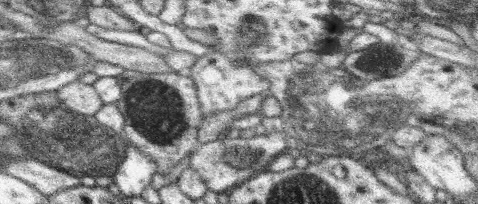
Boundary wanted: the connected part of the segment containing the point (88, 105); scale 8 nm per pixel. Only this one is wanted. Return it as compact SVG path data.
M77 80L62 86L54 94L66 108L78 115L93 116L102 106L94 88Z

